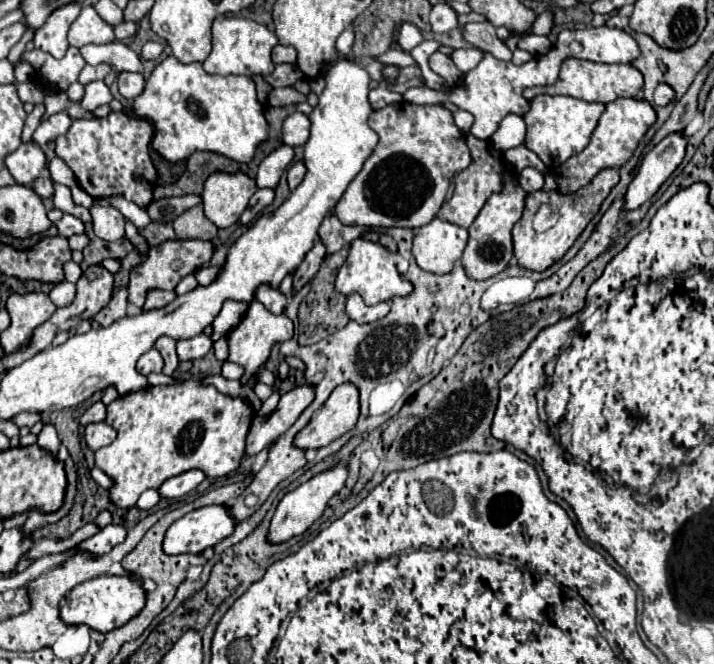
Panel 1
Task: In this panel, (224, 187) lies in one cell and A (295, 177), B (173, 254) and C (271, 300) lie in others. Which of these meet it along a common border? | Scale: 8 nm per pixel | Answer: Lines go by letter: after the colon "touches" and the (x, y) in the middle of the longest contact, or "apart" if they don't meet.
A: apart
B: apart
C: apart

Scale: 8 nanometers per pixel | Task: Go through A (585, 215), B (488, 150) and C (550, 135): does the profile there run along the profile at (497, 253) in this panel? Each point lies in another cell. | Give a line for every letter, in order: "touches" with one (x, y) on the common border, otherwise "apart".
A: touches (515, 224)
B: touches (488, 199)
C: apart

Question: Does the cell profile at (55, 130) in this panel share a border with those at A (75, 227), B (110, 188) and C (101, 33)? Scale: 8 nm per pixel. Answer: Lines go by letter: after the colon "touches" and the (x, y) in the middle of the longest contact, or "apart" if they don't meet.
A: apart
B: touches (63, 133)
C: apart

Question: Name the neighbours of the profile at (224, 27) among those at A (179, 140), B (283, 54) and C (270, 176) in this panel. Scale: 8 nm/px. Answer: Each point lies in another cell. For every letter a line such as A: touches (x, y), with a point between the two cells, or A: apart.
A: touches (223, 75)
B: touches (271, 54)
C: apart

